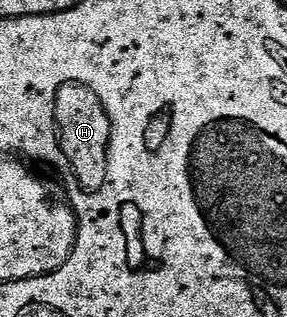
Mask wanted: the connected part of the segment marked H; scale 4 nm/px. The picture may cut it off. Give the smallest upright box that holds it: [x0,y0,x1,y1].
[55,81,111,191]

